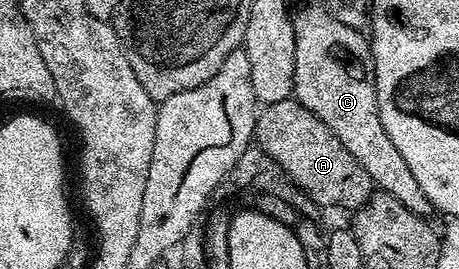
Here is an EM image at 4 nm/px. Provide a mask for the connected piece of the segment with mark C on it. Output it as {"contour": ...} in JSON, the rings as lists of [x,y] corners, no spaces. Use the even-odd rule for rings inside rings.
{"contour":[[[317,60],[314,72],[302,71],[298,79],[293,81],[293,96],[315,118],[319,118],[343,142],[343,147],[349,151],[351,158],[367,170],[367,174],[373,179],[374,185],[380,191],[389,193],[407,210],[414,212],[416,216],[426,218],[434,215],[435,209],[427,194],[419,190],[419,182],[415,182],[415,174],[407,170],[407,162],[403,162],[403,154],[395,150],[387,130],[383,130],[383,122],[377,113],[377,95],[374,91],[365,88],[365,84],[357,81],[351,74],[345,73],[339,64]]]}

